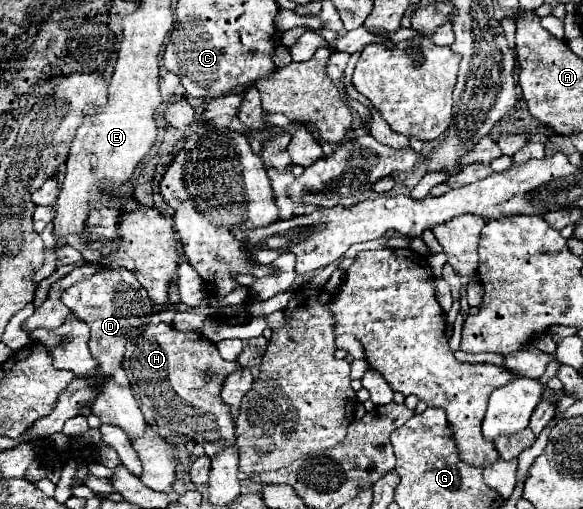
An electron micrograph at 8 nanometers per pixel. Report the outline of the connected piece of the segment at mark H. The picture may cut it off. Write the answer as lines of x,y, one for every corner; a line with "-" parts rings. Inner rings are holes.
162,322
144,324
142,334
126,344
122,366
134,398
154,412
158,426
200,442
208,456
236,444
234,418
220,400
220,382
232,374
238,364
222,360
218,348
204,334
178,332
172,324
-
204,370
216,376
212,384
204,382

